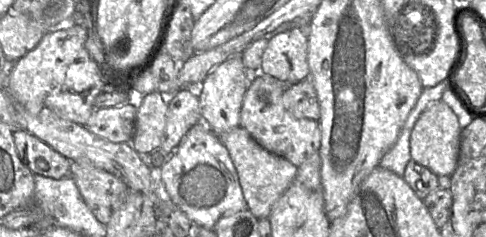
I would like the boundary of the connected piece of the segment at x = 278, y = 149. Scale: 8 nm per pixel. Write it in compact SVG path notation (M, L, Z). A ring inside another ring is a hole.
M260 72L252 73L240 110L240 126L263 148L298 167L313 153L318 152L321 132L318 121L295 118L285 108L282 95L286 85Z

